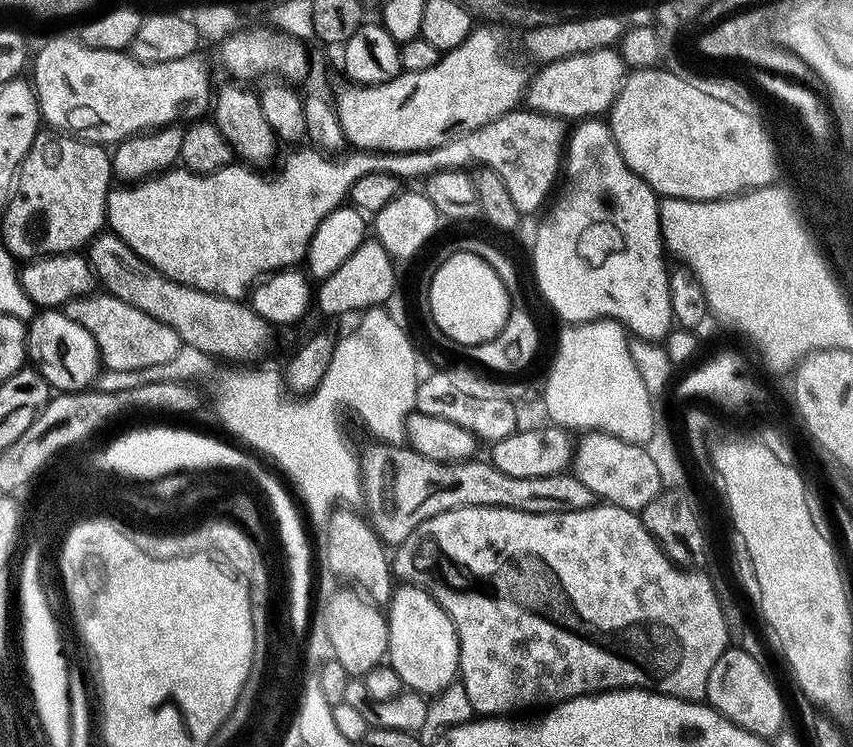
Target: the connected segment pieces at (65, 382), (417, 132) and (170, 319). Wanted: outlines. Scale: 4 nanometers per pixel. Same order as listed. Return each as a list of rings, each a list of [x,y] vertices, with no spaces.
[[[60,310],[41,311],[27,327],[28,360],[52,390],[60,394],[87,392],[97,383],[102,373],[102,361],[90,330],[78,326],[78,322],[70,322]]]
[[[480,26],[468,35],[466,42],[458,50],[443,53],[433,68],[424,68],[421,72],[408,72],[391,80],[389,84],[365,88],[347,86],[335,93],[334,103],[344,139],[353,149],[362,152],[429,152],[431,148],[440,148],[449,140],[486,126],[491,120],[502,118],[525,99],[530,83],[527,72],[514,57],[508,56],[509,33],[500,26]]]
[[[101,234],[92,241],[86,255],[97,281],[109,296],[150,314],[162,326],[170,326],[178,334],[184,348],[198,350],[213,361],[233,360],[233,365],[248,366],[251,360],[264,356],[272,344],[273,325],[256,313],[247,303],[227,300],[214,294],[206,294],[197,288],[174,282],[166,278],[150,262],[138,258],[122,238],[111,234]]]

